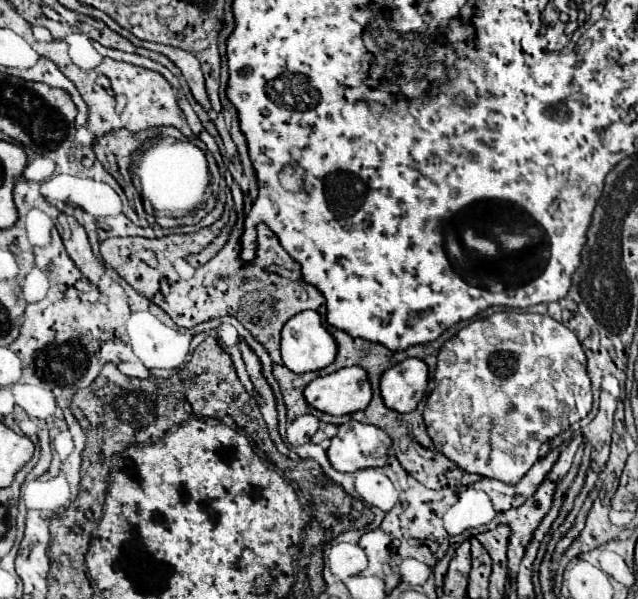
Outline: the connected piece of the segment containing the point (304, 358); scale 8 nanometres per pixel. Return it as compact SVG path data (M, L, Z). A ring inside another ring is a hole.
M305 310L295 314L281 332L281 358L289 370L295 374L311 372L311 370L323 370L329 366L337 356L337 344L331 332L321 324L321 316L315 310Z

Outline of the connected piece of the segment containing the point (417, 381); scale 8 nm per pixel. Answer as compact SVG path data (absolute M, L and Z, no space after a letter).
M407 358L381 376L381 394L389 408L397 412L413 412L427 394L429 366L425 360Z

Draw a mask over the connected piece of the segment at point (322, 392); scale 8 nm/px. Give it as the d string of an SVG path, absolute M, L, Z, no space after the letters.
M349 366L327 376L319 376L305 388L307 404L333 416L363 410L371 398L373 390L369 376L365 368L359 366Z

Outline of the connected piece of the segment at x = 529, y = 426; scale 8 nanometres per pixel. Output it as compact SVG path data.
M499 312L473 320L441 348L433 380L435 390L427 396L423 418L435 448L465 472L497 478L505 484L519 482L539 460L543 442L586 417L593 403L581 342L561 322L541 314Z

